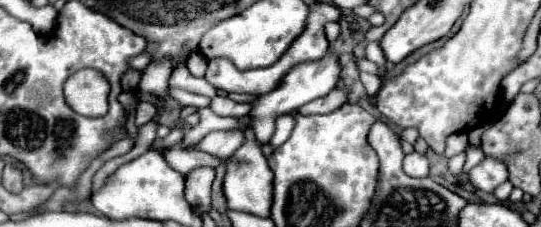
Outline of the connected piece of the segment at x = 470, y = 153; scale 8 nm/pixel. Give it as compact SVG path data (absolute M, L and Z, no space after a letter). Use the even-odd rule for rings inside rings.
M467 146L467 150L465 150L465 156L467 156L467 160L465 160L465 172L469 172L473 166L477 166L481 160L483 160L483 150L479 148L479 146Z

